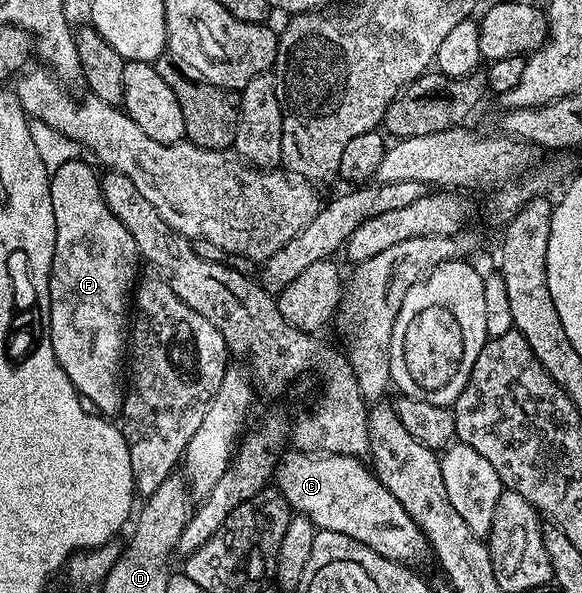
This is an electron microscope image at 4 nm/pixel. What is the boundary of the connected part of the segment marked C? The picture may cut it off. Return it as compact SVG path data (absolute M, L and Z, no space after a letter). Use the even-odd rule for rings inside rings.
M298 450L280 459L273 477L274 487L300 516L307 516L316 529L345 534L381 554L387 560L410 565L428 555L429 545L423 531L409 518L409 514L385 490L385 486L355 456L308 454Z

